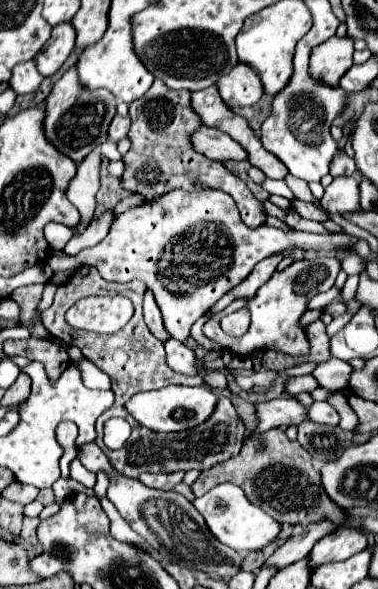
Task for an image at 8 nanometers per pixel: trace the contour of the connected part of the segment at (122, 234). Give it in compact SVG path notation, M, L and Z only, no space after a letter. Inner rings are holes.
M171 190L117 216L109 234L97 246L85 248L77 256L67 256L63 250L49 252L47 264L53 272L73 272L73 268L89 264L111 282L143 280L155 294L169 336L185 342L195 320L199 320L227 290L243 282L259 260L285 250L289 244L317 254L333 254L337 248L353 246L355 238L347 234L321 236L297 230L283 232L267 224L247 228L235 202L223 190Z

